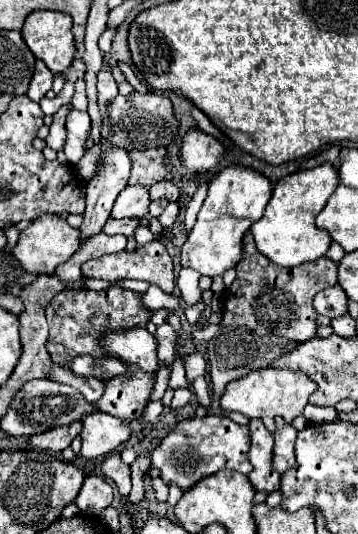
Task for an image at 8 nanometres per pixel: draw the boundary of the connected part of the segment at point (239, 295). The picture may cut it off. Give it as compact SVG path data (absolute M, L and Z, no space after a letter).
M248 232L244 236L244 256L240 264L236 266L236 280L234 284L224 292L224 310L222 310L222 322L220 326L236 324L236 326L248 326L258 336L282 336L292 342L304 342L316 336L316 310L314 310L314 296L316 292L338 284L338 262L332 262L330 258L322 256L316 262L300 264L296 268L280 268L278 264L272 264L266 256L262 256L256 246L254 238Z

